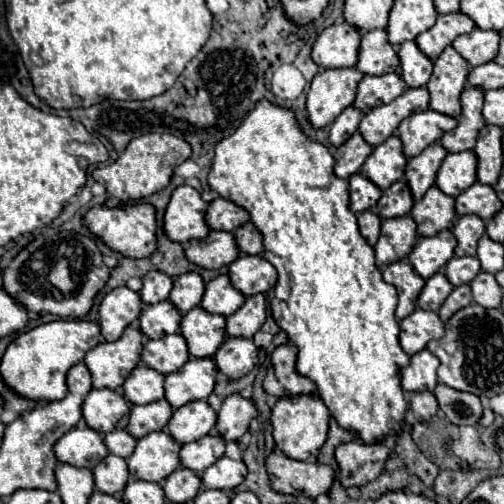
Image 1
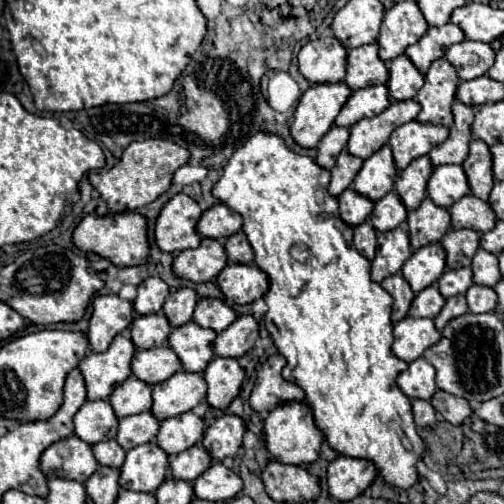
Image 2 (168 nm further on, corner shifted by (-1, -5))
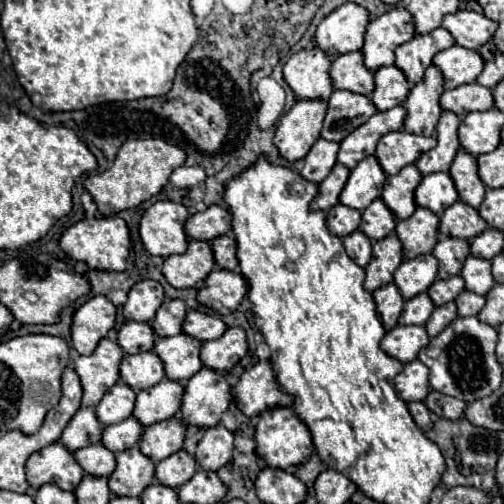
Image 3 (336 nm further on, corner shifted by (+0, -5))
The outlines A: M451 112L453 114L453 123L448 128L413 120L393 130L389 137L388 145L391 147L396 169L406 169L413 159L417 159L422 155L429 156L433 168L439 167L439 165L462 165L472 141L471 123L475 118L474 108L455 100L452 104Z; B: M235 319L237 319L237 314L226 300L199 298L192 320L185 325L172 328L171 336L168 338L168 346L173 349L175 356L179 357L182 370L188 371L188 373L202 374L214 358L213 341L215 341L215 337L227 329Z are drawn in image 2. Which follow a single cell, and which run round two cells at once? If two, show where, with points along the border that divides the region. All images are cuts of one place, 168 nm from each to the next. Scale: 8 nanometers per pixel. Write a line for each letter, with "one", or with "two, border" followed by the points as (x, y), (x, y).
A: two, border (448, 128), (449, 133), (446, 138), (428, 154)
B: two, border (192, 319), (195, 323), (205, 328), (210, 328), (217, 334)

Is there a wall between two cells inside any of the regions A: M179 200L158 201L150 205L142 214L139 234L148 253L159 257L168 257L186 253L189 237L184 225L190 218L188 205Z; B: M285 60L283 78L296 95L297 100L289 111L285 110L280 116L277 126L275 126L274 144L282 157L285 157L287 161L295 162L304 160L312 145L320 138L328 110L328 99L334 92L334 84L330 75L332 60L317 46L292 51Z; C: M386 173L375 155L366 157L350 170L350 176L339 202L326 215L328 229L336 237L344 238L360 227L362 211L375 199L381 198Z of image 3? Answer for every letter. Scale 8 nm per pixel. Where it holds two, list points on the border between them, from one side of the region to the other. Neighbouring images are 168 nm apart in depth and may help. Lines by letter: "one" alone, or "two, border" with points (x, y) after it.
A: one
B: two, border (297, 100), (301, 98), (325, 98), (327, 100)
C: two, border (338, 202), (350, 206), (361, 211)

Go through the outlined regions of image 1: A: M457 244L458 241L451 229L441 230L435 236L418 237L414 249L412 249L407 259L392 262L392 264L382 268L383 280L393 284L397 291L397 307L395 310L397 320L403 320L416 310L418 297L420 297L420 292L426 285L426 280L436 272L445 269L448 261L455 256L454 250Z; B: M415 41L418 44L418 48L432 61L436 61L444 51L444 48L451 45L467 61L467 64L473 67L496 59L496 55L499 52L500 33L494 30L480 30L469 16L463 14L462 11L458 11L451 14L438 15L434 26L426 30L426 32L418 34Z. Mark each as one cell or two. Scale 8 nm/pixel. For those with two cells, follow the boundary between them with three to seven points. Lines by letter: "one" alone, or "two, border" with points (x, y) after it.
A: two, border (407, 259), (411, 267), (425, 281)
B: two, border (477, 27), (459, 35), (451, 45)

